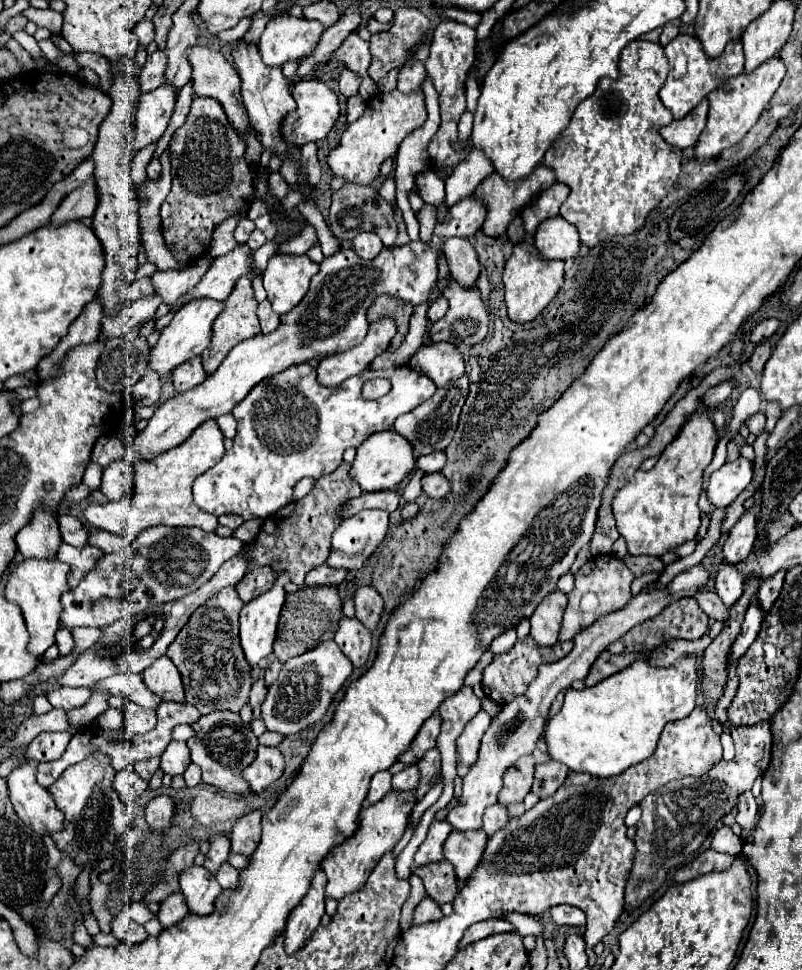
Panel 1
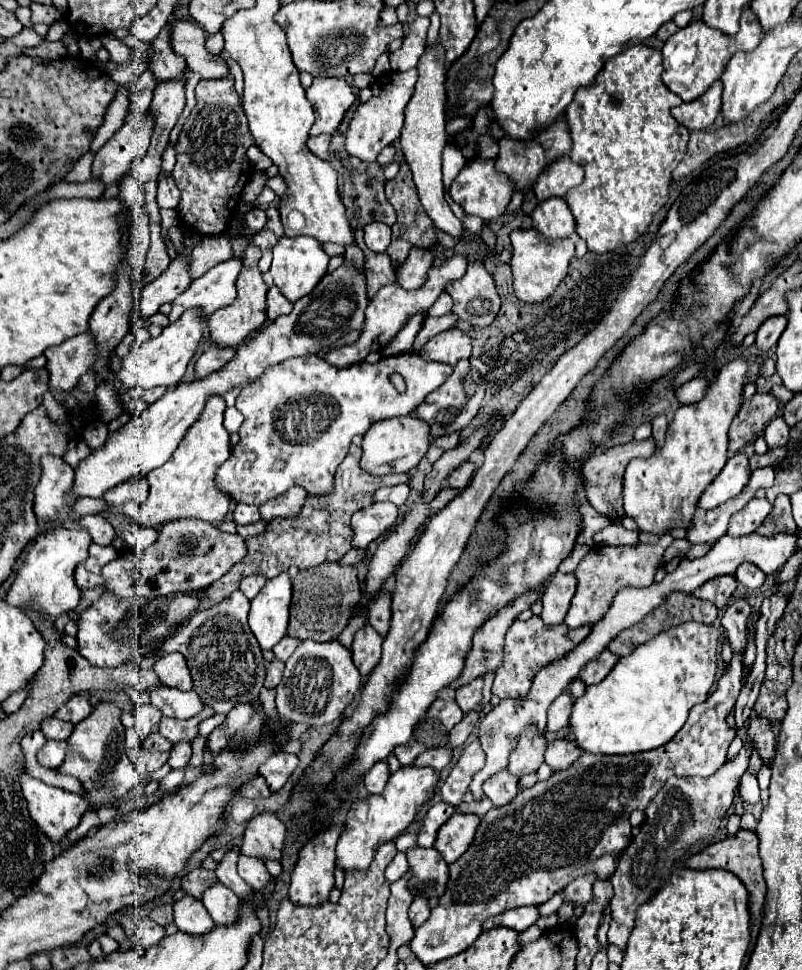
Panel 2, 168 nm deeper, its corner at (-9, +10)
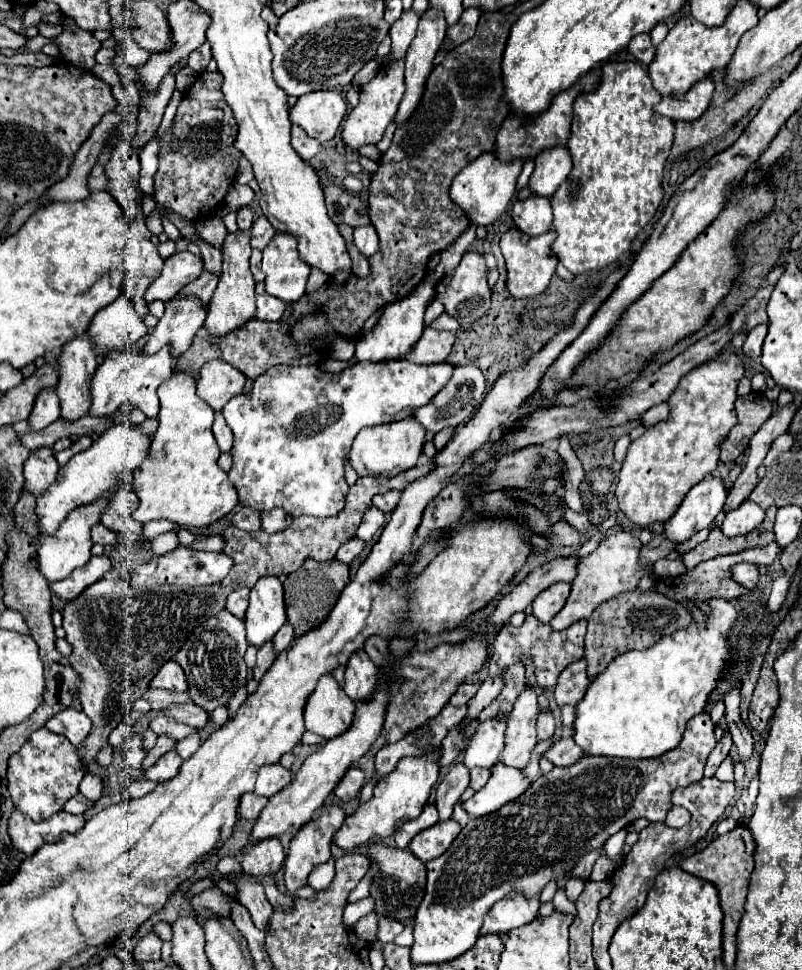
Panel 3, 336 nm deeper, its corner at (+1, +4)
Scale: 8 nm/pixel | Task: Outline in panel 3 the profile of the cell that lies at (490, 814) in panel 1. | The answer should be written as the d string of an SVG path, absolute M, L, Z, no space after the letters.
M476 768L476 770L470 770L470 788L474 790L480 790L490 778L490 770L484 770L484 768Z

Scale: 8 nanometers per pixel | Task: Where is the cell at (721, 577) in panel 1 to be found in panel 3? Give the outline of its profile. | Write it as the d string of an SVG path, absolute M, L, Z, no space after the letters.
M740 562L740 564L734 564L730 572L732 572L732 580L742 584L744 588L752 590L758 586L758 566L756 564Z

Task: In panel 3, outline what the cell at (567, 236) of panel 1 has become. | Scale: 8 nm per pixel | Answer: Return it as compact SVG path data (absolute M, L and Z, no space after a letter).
M530 196L524 202L516 202L512 208L516 226L528 236L540 236L552 230L552 208L548 198Z

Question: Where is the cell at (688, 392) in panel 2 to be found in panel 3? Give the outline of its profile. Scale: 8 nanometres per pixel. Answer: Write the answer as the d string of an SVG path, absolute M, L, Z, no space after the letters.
M662 402L662 404L652 406L652 408L642 416L642 422L644 422L644 426L652 426L652 424L656 424L656 422L660 422L660 420L666 420L668 414L670 414L670 406L668 406L668 402Z

